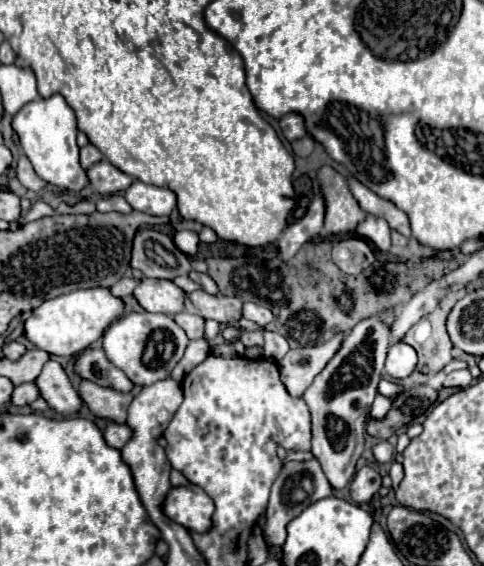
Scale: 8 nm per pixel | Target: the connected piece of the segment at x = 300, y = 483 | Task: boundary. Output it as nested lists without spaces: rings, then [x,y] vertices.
[[[316,458],[306,460],[306,462],[284,462],[280,468],[280,474],[276,478],[276,482],[272,484],[272,492],[270,492],[270,502],[266,508],[266,534],[270,538],[272,544],[282,546],[286,540],[286,524],[298,516],[304,508],[308,508],[310,504],[314,504],[320,498],[326,498],[332,494],[332,486],[320,466],[320,462]]]

